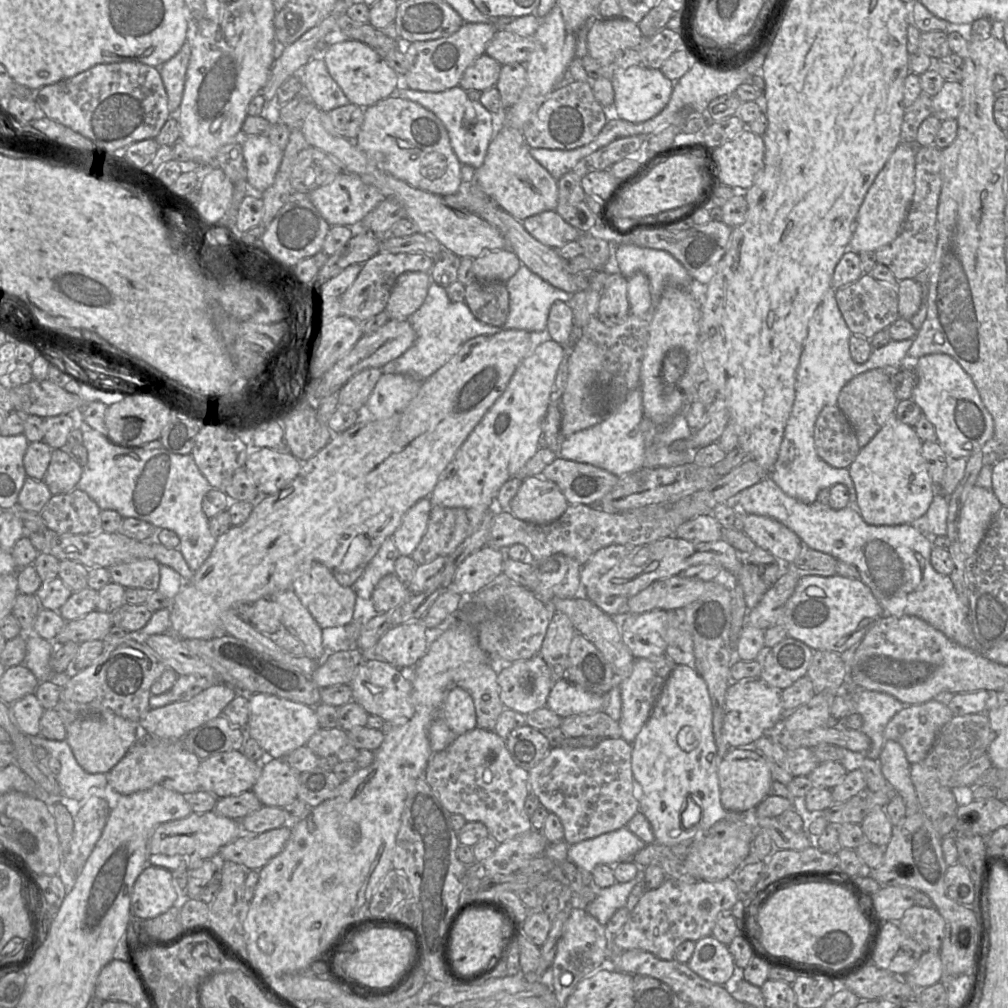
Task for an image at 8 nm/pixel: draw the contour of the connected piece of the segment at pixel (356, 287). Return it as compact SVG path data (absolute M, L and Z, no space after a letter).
M378 252L362 264L362 269L354 283L339 297L341 315L358 322L365 322L385 310L392 288L402 273L407 271L429 272L434 262L435 260L431 256L424 253Z

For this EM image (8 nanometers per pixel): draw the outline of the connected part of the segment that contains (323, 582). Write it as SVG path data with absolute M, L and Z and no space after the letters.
M311 562L301 567L296 573L291 589L322 629L345 626L351 622L356 594L351 587L341 585L325 565Z

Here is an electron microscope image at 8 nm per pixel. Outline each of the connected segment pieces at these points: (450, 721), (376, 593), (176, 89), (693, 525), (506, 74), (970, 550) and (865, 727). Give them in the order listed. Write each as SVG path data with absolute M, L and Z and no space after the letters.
M454 686L449 690L441 707L440 716L457 736L476 728L474 700L460 687Z
M389 574L375 586L371 600L377 613L383 614L391 612L412 595L407 584L401 582L395 574Z
M186 41L175 56L156 67L163 81L168 97L168 108L172 115L177 113L181 104L190 55L191 43Z
M703 514L682 523L674 536L695 542L712 542L722 539L722 525L711 514Z
M512 63L501 66L499 79L495 85L502 101L502 113L513 106L527 84L525 64Z
M973 486L961 510L958 537L965 557L975 553L1002 505L992 489Z
M853 688L855 711L863 718L861 732L871 740L871 746L865 753L870 759L880 757L884 745L884 729L890 719L905 705L887 693Z

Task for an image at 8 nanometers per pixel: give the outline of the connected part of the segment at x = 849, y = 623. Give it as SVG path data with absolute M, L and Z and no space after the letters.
M839 575L801 577L780 615L777 624L783 625L788 637L802 641L814 651L839 654L854 649L867 631L885 614L870 588L860 579Z

